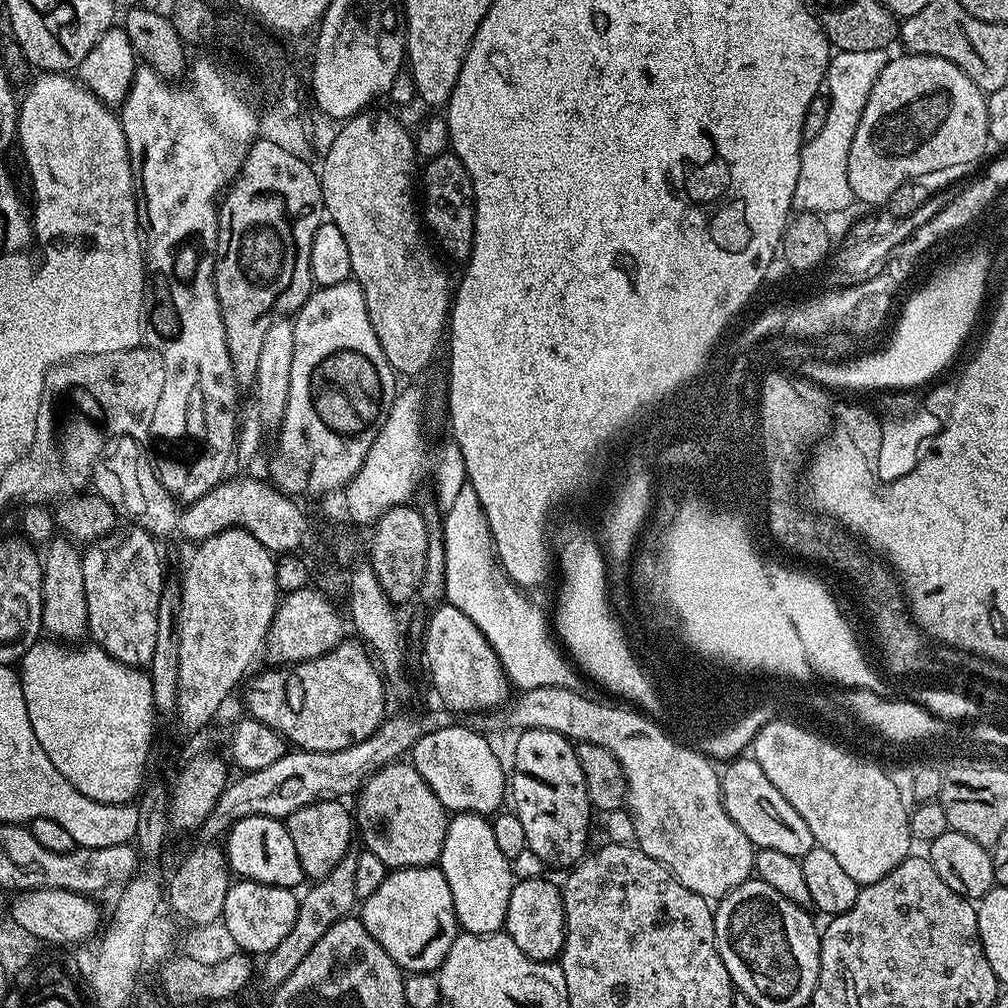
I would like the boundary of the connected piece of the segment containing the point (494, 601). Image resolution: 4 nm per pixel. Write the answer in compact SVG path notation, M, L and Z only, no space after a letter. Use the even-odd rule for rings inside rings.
M466 486L454 498L454 506L444 513L442 533L445 546L445 588L447 603L466 614L471 622L481 630L489 644L495 649L507 672L507 677L520 690L542 686L567 688L573 683L573 665L569 657L558 647L550 624L538 609L530 612L530 652L524 648L521 652L509 656L514 649L522 646L522 618L526 606L520 602L514 607L517 587L508 578L490 580L492 571L497 571L498 560L494 555L492 532L488 529L488 520L484 516L484 507L471 486ZM556 646L558 649L556 649ZM560 652L561 653L560 653Z

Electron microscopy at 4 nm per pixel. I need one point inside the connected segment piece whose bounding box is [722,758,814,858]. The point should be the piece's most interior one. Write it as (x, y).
(754, 803)

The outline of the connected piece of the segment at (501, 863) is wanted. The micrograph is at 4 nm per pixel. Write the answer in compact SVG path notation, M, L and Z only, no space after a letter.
M462 812L449 819L448 833L444 839L444 849L440 852L438 867L450 886L456 923L463 931L488 936L504 928L514 883L512 865L504 857L502 850L498 850L492 825L483 815Z

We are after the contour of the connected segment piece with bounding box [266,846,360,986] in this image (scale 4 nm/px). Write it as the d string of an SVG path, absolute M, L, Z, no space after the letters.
M350 846L345 852L343 858L337 862L334 870L330 874L321 877L306 894L302 896L297 903L296 918L290 934L286 936L275 947L274 951L267 955L266 976L278 986L282 981L294 972L294 969L306 954L310 952L317 944L318 939L326 934L330 926L334 925L340 919L345 919L357 905L355 891L355 867L359 858L359 849Z

